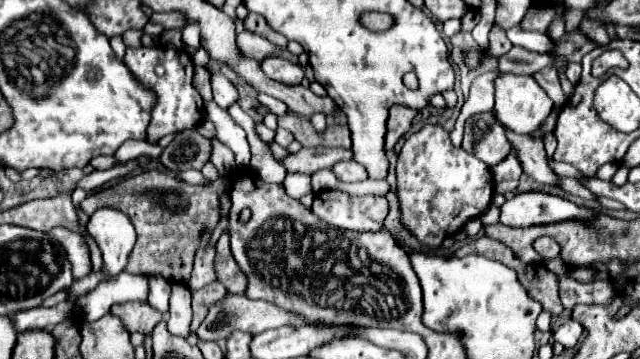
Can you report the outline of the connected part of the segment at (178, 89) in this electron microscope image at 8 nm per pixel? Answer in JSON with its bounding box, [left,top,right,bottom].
[124,47,204,143]

